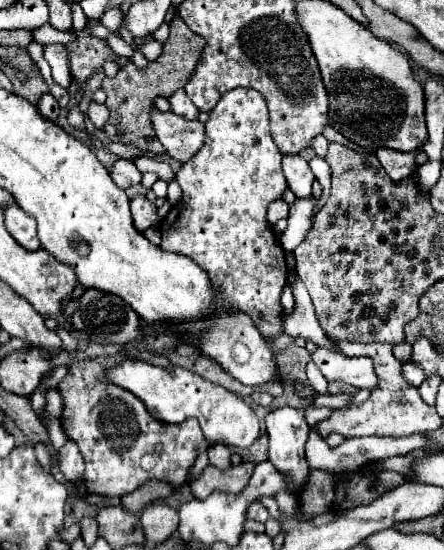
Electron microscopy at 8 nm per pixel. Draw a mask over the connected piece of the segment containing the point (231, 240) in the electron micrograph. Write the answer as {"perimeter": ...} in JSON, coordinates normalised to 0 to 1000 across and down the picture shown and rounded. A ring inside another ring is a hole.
{"perimeter":[[[523,162],[491,184],[491,191],[473,202],[473,216],[464,224],[464,256],[455,271],[410,300],[410,307],[396,315],[396,329],[405,333],[414,355],[360,405],[360,453],[428,467],[473,496],[477,515],[491,518],[500,533],[495,540],[554,565],[604,620],[631,613],[640,605],[631,533],[644,518],[649,485],[640,453],[631,449],[626,431],[599,402],[599,380],[613,365],[635,358],[649,336],[635,318],[635,278],[608,249],[604,195],[581,165]]]}

